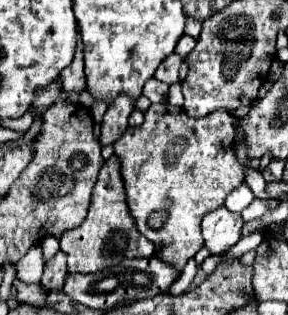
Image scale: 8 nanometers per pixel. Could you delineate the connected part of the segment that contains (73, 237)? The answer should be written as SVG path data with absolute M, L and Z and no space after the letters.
M109 158L99 170L99 180L93 188L93 198L89 214L81 226L67 230L61 238L61 250L67 254L67 272L69 274L89 274L115 266L125 258L149 258L155 252L155 246L143 238L127 210L123 178L119 172L119 160Z

